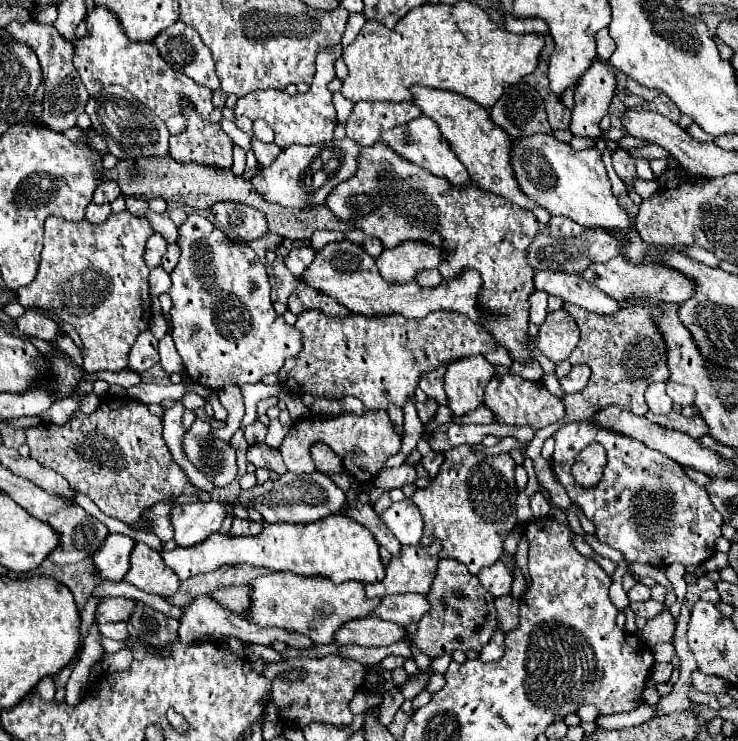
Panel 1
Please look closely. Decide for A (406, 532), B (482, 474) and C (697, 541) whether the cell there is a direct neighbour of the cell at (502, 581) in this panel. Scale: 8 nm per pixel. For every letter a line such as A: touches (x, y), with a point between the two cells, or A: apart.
A: apart
B: touches (488, 565)
C: apart

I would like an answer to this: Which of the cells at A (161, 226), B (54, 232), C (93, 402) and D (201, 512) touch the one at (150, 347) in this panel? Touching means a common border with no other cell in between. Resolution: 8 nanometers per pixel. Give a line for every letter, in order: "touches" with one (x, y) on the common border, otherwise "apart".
A: apart
B: touches (132, 344)
C: apart
D: apart

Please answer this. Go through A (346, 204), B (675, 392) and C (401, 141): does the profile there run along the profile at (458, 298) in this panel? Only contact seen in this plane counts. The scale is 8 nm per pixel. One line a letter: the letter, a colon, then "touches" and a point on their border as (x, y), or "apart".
A: touches (479, 290)
B: apart
C: apart

